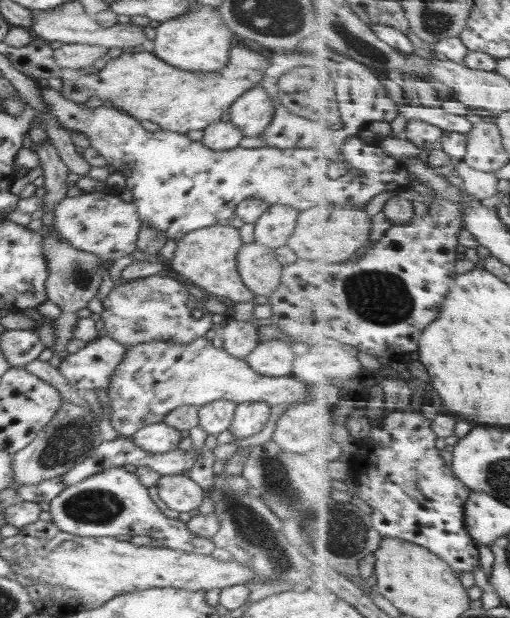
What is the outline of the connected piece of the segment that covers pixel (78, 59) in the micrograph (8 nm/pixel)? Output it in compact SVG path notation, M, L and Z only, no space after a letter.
M63 44L54 49L55 63L63 69L84 69L108 57L109 49L99 45Z

